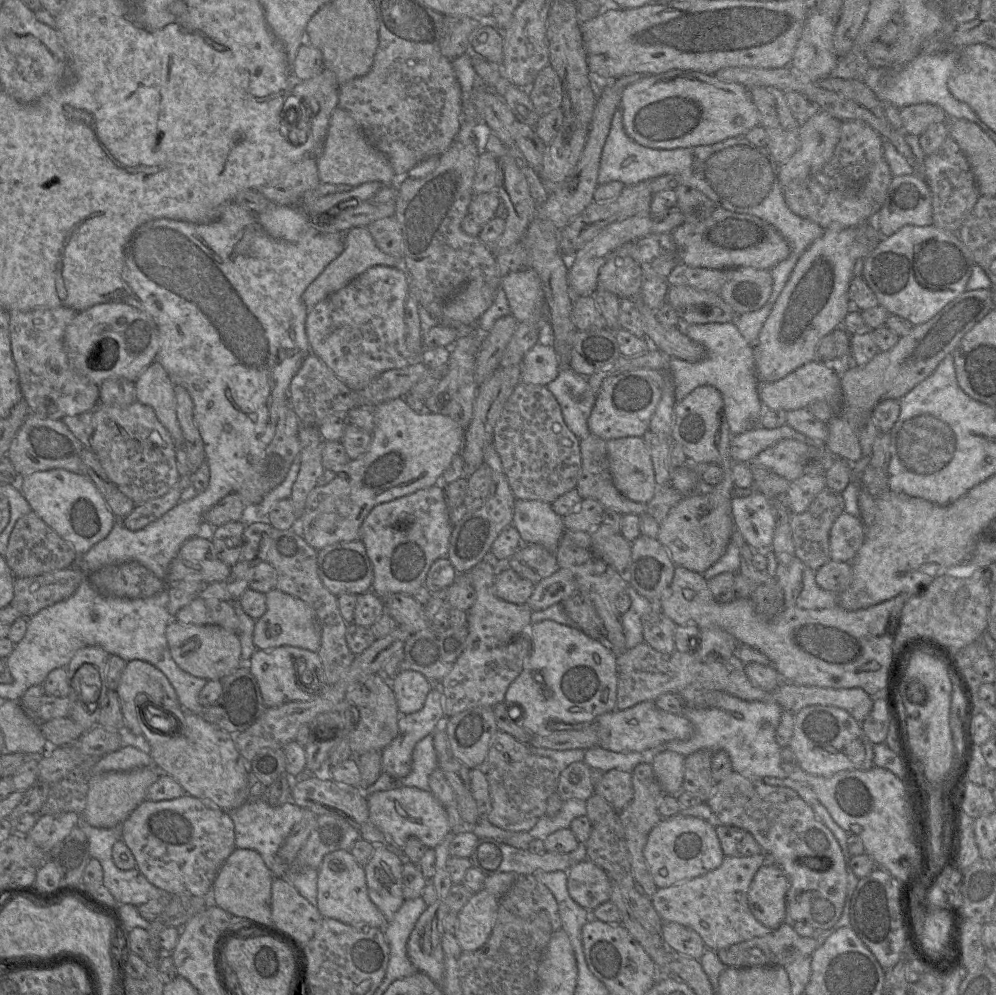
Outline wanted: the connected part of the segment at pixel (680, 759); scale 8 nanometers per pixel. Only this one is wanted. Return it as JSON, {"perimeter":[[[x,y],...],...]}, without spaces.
{"perimeter":[[[674,751],[658,753],[652,763],[652,770],[666,795],[678,795],[682,791],[685,757]]]}

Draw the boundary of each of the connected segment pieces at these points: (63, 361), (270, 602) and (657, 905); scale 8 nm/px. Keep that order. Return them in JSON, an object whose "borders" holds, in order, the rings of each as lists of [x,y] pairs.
{"borders":[[[[69,307],[36,308],[8,312],[9,336],[12,357],[16,366],[23,398],[28,404],[30,413],[40,417],[61,420],[65,416],[73,416],[92,412],[99,403],[99,386],[78,374],[71,366],[64,344],[64,333],[69,323],[78,312]]],[[[278,589],[270,590],[265,596],[267,610],[256,620],[253,632],[256,648],[268,650],[279,646],[293,646],[317,653],[321,644],[321,630],[313,608],[301,599]]],[[[763,853],[745,857],[725,856],[722,864],[718,868],[704,875],[676,883],[667,888],[657,889],[651,898],[651,903],[663,923],[674,922],[691,928],[701,937],[705,947],[713,951],[718,951],[722,948],[756,937],[765,936],[772,929],[758,922],[751,913],[748,905],[750,884],[755,873],[762,865],[764,865]]]]}

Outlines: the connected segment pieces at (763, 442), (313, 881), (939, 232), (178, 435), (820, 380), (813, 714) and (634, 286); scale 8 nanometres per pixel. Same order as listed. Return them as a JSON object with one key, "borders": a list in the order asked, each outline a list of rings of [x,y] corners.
{"borders":[[[[785,424],[778,428],[755,426],[741,434],[734,435],[730,443],[730,455],[734,462],[750,463],[759,452],[788,438],[805,442],[815,450],[825,450],[825,443],[809,438]]],[[[257,798],[249,799],[240,807],[228,813],[235,826],[236,848],[257,851],[274,877],[281,877],[289,881],[310,904],[316,907],[318,870],[297,869],[292,865],[283,864],[277,855],[280,846],[291,832],[293,826],[302,818],[303,808],[293,801],[274,807],[265,798]]],[[[906,225],[884,238],[864,259],[862,276],[889,314],[903,317],[914,326],[934,317],[966,291],[975,265],[958,233],[935,227]]],[[[155,360],[135,380],[136,401],[152,408],[174,445],[184,447],[184,437],[176,414],[174,386],[168,373]]],[[[819,359],[803,364],[781,379],[758,381],[758,394],[765,409],[795,410],[807,408],[815,401],[827,402],[833,411],[833,415],[840,415],[843,409],[840,368],[825,364]]],[[[813,705],[797,712],[789,747],[799,767],[819,777],[831,777],[845,770],[866,771],[874,766],[873,743],[865,735],[861,723],[846,710],[834,706]]],[[[634,243],[621,246],[611,255],[600,269],[597,289],[609,291],[619,299],[632,299],[641,295],[643,272],[630,254]]]]}

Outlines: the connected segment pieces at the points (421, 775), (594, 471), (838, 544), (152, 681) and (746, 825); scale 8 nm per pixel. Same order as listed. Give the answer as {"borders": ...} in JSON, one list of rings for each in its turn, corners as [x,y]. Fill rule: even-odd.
{"borders":[[[[428,735],[415,745],[411,772],[406,777],[396,779],[398,786],[430,791],[429,778],[437,767],[438,755],[435,751],[433,736]]],[[[593,434],[580,440],[582,466],[576,489],[583,499],[597,500],[605,509],[621,515],[647,514],[647,503],[632,501],[613,484],[607,455],[607,441]]],[[[842,513],[830,530],[830,559],[851,562],[865,539],[865,526],[861,518]]],[[[138,659],[126,662],[116,691],[120,700],[122,714],[126,722],[127,733],[142,735],[142,730],[138,722],[138,713],[135,701],[136,696],[139,693],[146,695],[152,703],[156,704],[156,707],[147,709],[145,714],[151,725],[156,727],[158,730],[168,730],[170,732],[177,731],[179,729],[178,725],[170,729],[165,728],[175,721],[180,724],[179,718],[176,714],[166,708],[183,708],[183,706],[180,704],[176,691],[168,678],[162,671],[152,664]],[[163,712],[168,715],[163,714]]],[[[733,771],[717,783],[706,804],[720,824],[735,826],[749,832],[764,853],[775,857],[789,878],[787,919],[808,922],[816,931],[830,929],[840,919],[847,893],[846,860],[832,832],[817,818],[810,806],[792,789],[769,786],[759,778],[746,778]]]]}

